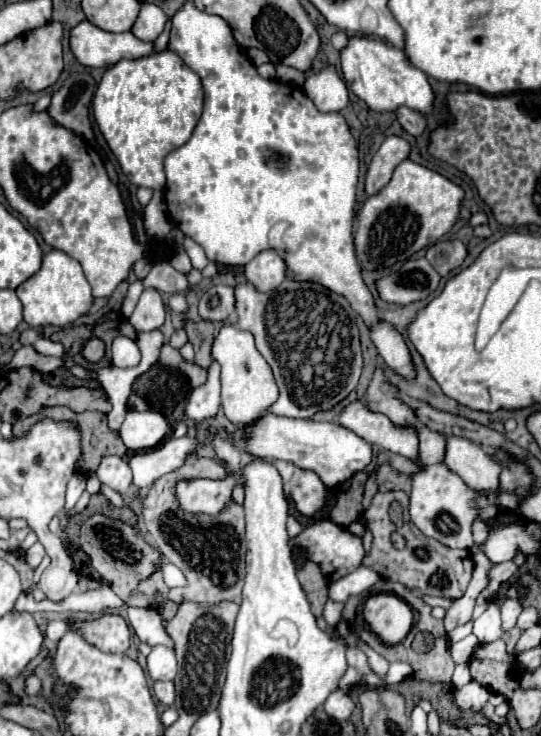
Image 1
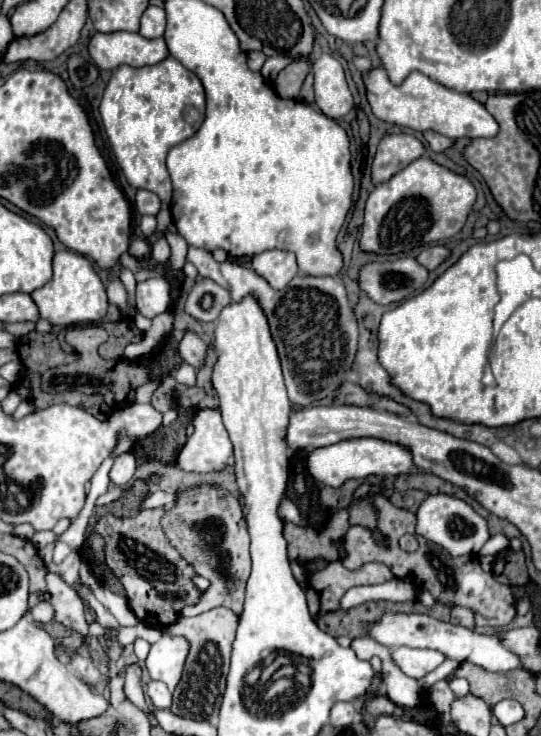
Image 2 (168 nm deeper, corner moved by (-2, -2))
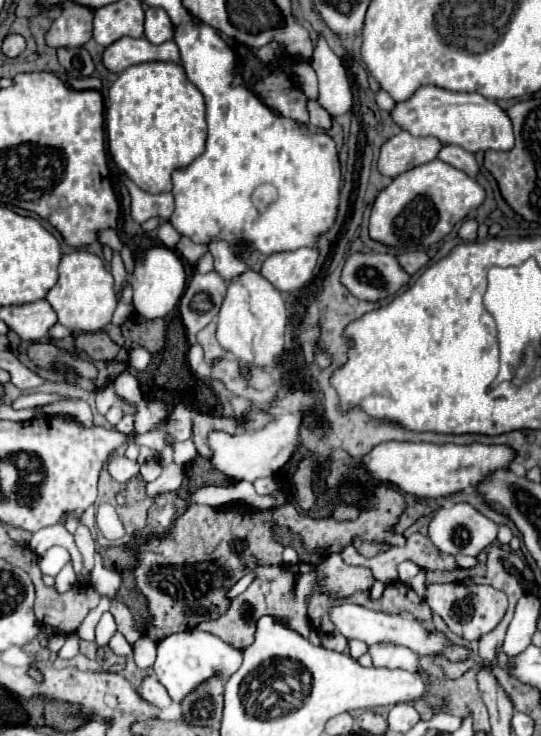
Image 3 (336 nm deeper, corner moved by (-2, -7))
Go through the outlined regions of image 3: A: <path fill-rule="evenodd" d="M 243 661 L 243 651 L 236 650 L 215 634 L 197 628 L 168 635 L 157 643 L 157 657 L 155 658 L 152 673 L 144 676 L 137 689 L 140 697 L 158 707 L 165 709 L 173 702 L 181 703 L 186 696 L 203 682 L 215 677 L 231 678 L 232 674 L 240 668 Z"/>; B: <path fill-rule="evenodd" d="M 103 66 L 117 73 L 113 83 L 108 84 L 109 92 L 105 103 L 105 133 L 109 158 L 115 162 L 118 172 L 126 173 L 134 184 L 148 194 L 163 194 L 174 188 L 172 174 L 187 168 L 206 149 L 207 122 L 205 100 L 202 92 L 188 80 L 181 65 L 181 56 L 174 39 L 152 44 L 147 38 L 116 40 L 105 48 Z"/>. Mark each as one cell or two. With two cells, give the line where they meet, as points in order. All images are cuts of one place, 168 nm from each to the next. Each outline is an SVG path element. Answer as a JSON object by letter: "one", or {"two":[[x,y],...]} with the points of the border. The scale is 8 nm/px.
{"A":{"two":[[152,671],[163,686],[173,701]]},"B":{"two":[[180,64],[167,60],[145,61],[130,65],[117,75]]}}

